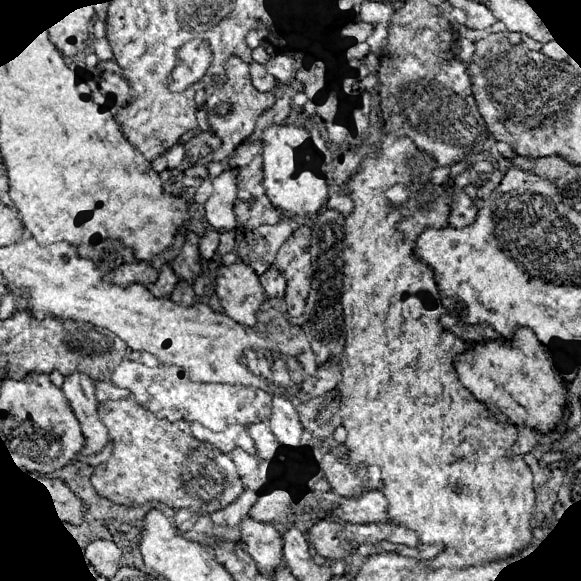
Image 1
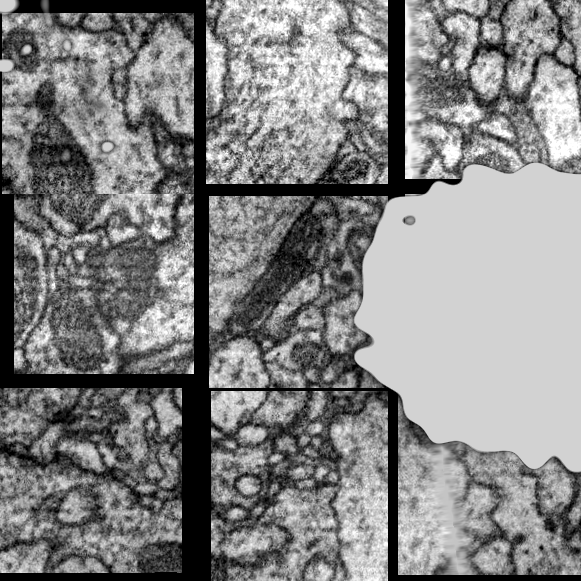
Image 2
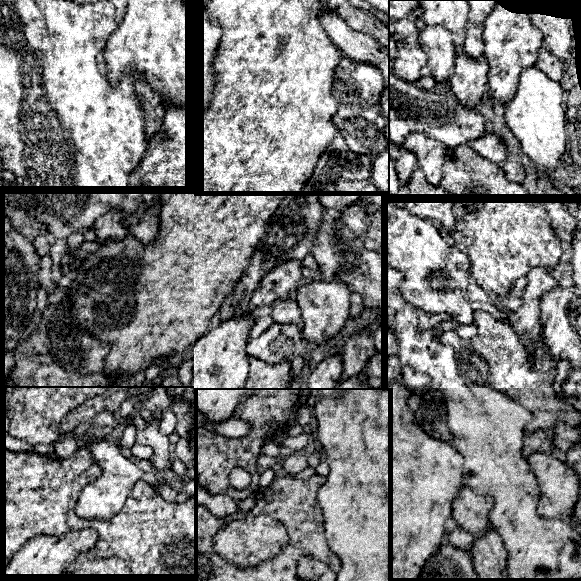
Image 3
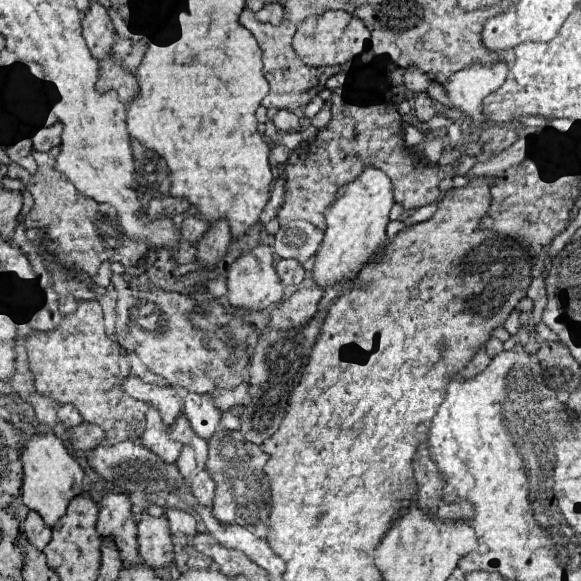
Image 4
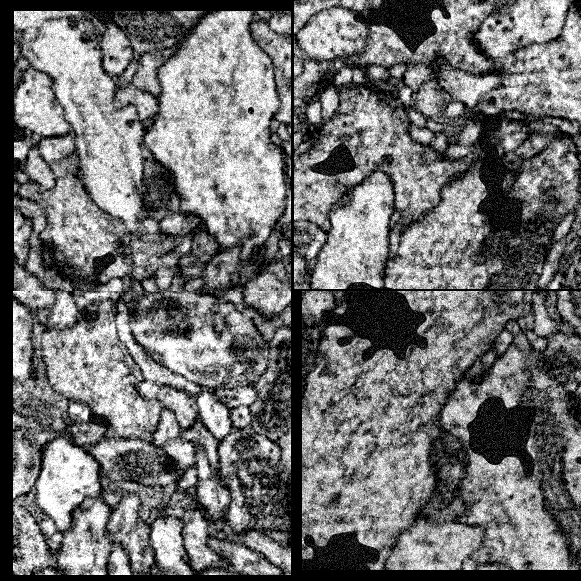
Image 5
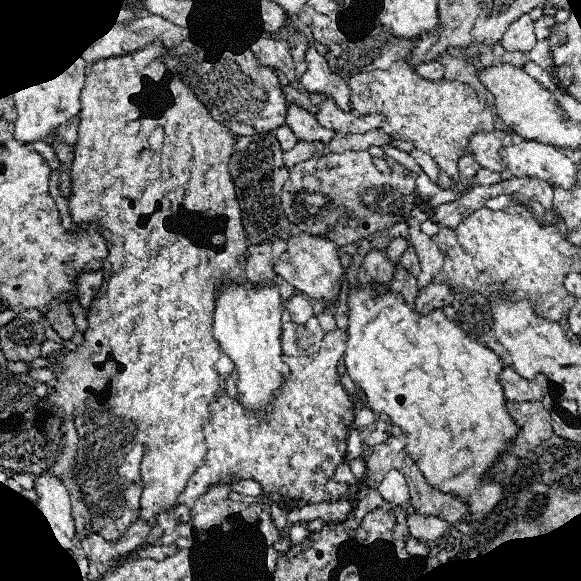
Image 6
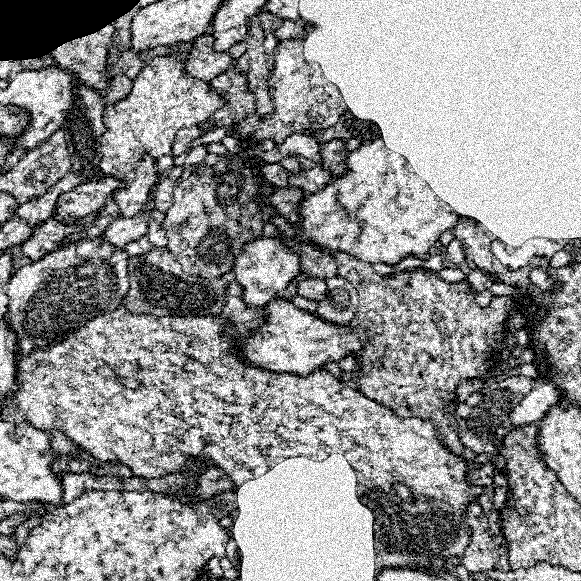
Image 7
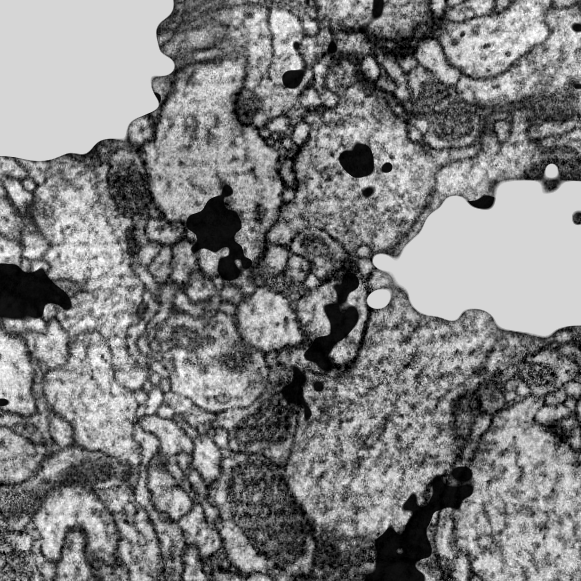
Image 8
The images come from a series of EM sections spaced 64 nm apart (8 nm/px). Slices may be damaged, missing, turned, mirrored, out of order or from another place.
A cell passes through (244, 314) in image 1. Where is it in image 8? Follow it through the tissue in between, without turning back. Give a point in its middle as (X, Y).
(266, 321)

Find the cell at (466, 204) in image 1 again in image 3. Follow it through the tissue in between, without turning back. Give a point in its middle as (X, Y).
(109, 224)

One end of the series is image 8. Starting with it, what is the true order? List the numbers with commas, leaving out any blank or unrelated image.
8, 7, 6, 5, 4, 3, 2, 1

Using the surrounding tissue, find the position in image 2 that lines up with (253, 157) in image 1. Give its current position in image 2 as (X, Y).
(254, 428)

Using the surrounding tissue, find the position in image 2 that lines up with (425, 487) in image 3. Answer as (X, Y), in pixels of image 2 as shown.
(431, 492)

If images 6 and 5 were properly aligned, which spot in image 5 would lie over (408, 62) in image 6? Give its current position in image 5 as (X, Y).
(94, 433)

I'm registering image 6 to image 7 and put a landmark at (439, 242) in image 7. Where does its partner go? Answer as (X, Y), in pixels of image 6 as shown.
(382, 417)

